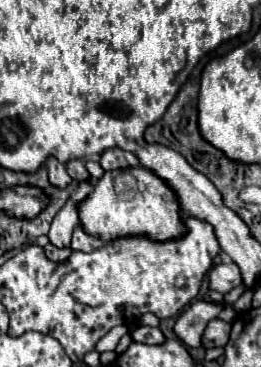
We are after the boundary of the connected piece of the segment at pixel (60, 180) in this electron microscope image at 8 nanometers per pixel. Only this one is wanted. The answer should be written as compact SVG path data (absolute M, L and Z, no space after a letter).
M49 156L47 162L45 162L45 166L47 166L47 170L49 170L49 182L51 182L51 184L55 184L55 186L59 186L59 188L65 188L65 186L71 182L71 176L67 174L65 166L63 166L57 158Z

